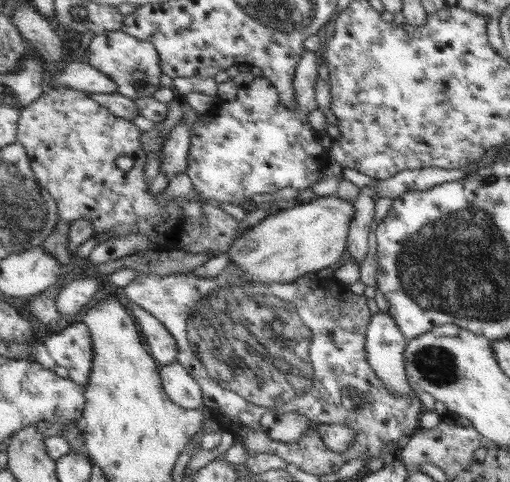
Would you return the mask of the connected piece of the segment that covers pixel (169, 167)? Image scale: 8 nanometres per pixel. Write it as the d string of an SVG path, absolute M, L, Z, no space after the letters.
M177 122L171 129L169 138L162 148L162 155L159 157L160 170L169 180L177 177L178 173L188 170L191 144L192 135L189 127L185 123Z

